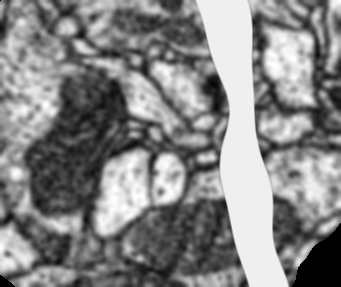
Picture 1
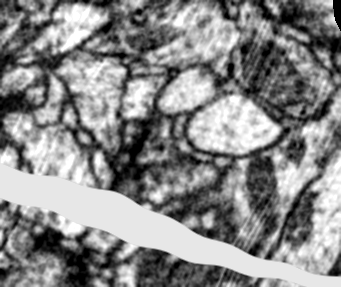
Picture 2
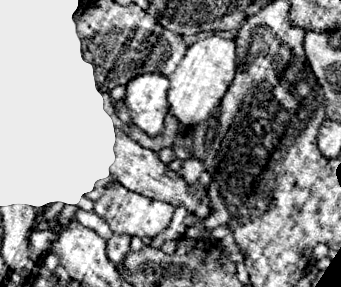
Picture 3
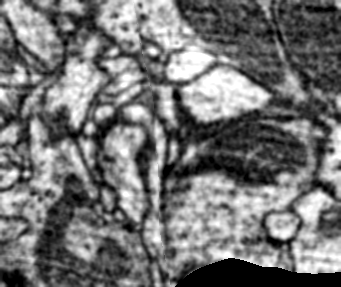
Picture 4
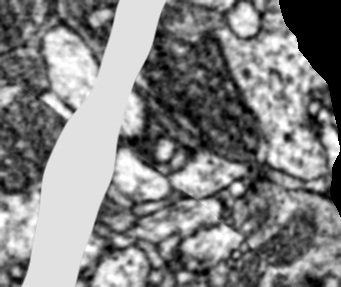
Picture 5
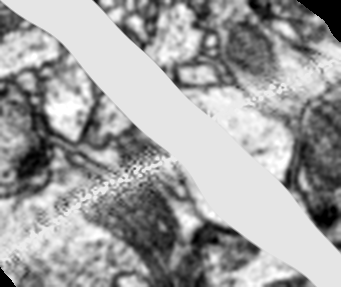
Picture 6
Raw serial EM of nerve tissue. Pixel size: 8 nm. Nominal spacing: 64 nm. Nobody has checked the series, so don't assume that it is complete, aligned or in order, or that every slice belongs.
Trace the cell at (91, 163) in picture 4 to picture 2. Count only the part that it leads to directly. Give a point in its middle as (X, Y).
(5, 221)

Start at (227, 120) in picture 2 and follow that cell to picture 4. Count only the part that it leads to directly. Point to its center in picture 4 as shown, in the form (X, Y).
(225, 92)

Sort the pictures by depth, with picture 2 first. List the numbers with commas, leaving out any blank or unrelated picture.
2, 6, 3, 5, 1, 4

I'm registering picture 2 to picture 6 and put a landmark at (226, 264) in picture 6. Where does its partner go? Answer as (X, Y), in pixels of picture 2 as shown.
(291, 165)

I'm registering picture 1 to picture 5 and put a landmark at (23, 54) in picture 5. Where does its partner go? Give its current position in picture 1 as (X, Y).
(145, 254)

